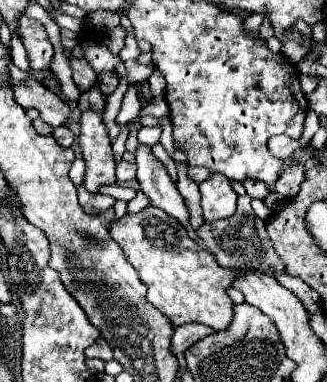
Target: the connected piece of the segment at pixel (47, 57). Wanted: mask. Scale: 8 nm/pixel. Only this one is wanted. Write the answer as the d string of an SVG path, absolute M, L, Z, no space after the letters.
M23 16L19 20L19 34L21 34L21 42L27 50L31 70L35 70L35 72L49 70L51 60L53 60L53 44L49 42L49 36L47 36L43 24L39 20Z

